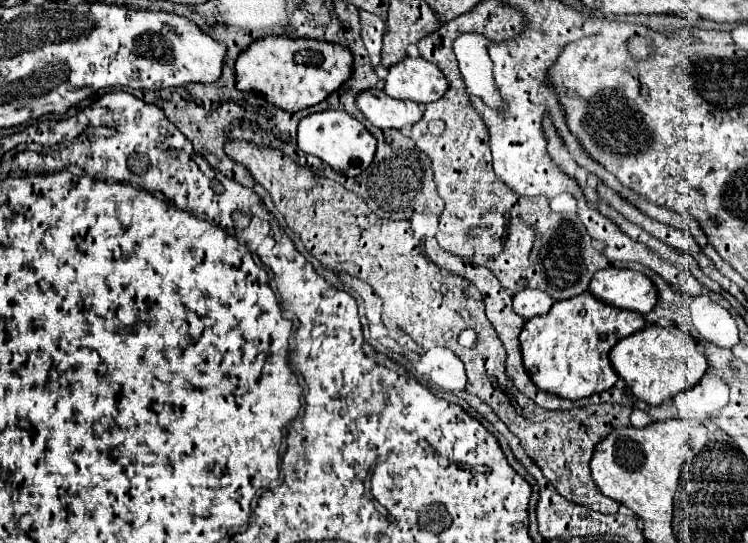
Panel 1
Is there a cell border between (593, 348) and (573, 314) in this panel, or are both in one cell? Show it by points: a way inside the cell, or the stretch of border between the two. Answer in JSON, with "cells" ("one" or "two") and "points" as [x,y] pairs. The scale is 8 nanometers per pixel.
{"cells":"one","points":[[593,344]]}

